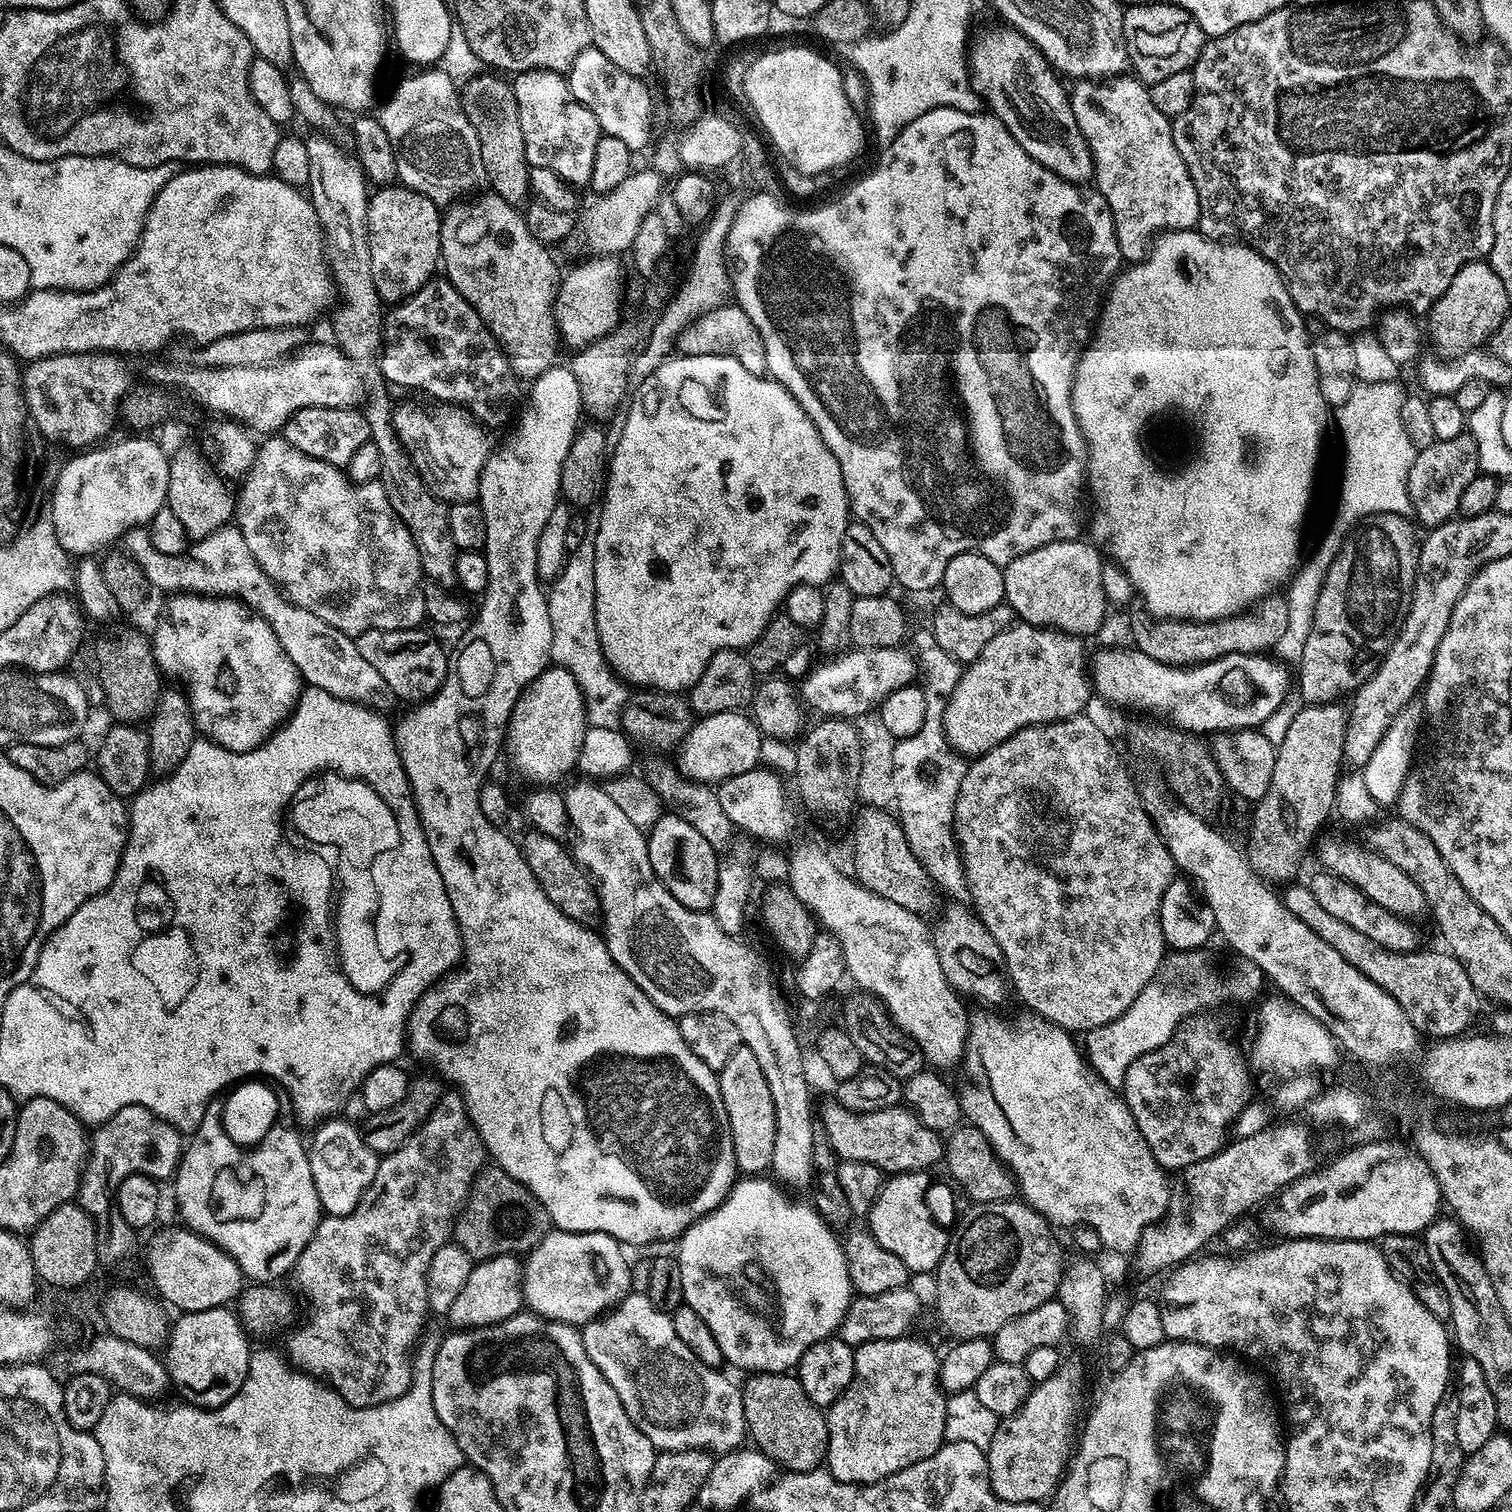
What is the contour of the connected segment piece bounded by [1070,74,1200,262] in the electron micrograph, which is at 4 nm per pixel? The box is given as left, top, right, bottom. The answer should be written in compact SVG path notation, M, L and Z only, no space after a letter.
M1121 74L1107 78L1080 78L1073 84L1076 85L1071 85L1070 99L1072 101L1072 109L1074 110L1074 122L1078 122L1078 130L1082 130L1082 138L1086 138L1086 142L1090 146L1090 154L1096 167L1094 184L1096 184L1095 187L1098 191L1106 198L1106 202L1112 211L1112 221L1114 222L1114 230L1116 231L1118 250L1125 261L1139 262L1149 255L1150 245L1161 234L1167 231L1192 230L1199 225L1200 207L1198 206L1198 190L1194 190L1194 182L1186 170L1186 162L1182 162L1182 154L1178 154L1178 146L1174 146L1172 120L1162 115L1154 106L1154 102L1150 102L1148 88L1135 75Z

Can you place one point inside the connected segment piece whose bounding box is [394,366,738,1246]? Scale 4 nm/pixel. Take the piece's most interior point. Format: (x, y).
(641, 1157)

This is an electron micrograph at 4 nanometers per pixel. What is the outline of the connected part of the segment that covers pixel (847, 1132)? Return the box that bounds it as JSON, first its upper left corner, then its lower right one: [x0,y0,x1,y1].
[822,1102,946,1175]

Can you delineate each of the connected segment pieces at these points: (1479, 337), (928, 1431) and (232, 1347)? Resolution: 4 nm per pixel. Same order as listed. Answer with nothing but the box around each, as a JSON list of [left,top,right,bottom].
[[1427,261,1510,356],[827,1335,948,1484],[164,1307,252,1410]]

